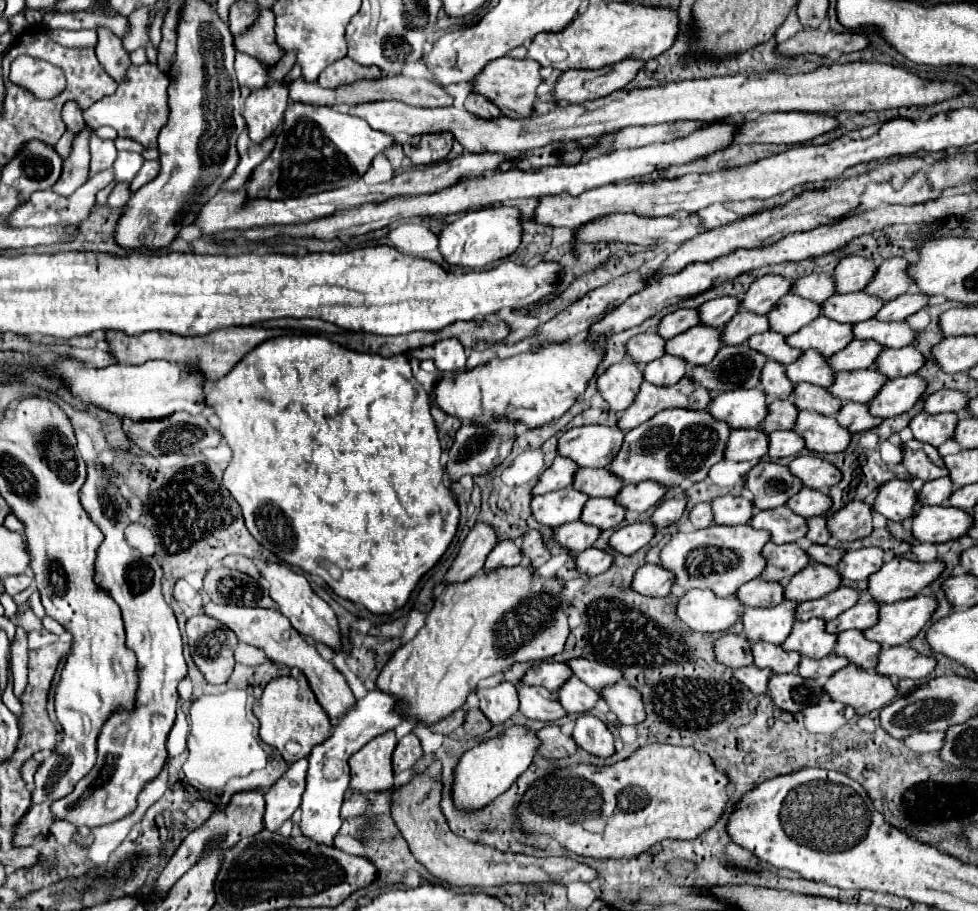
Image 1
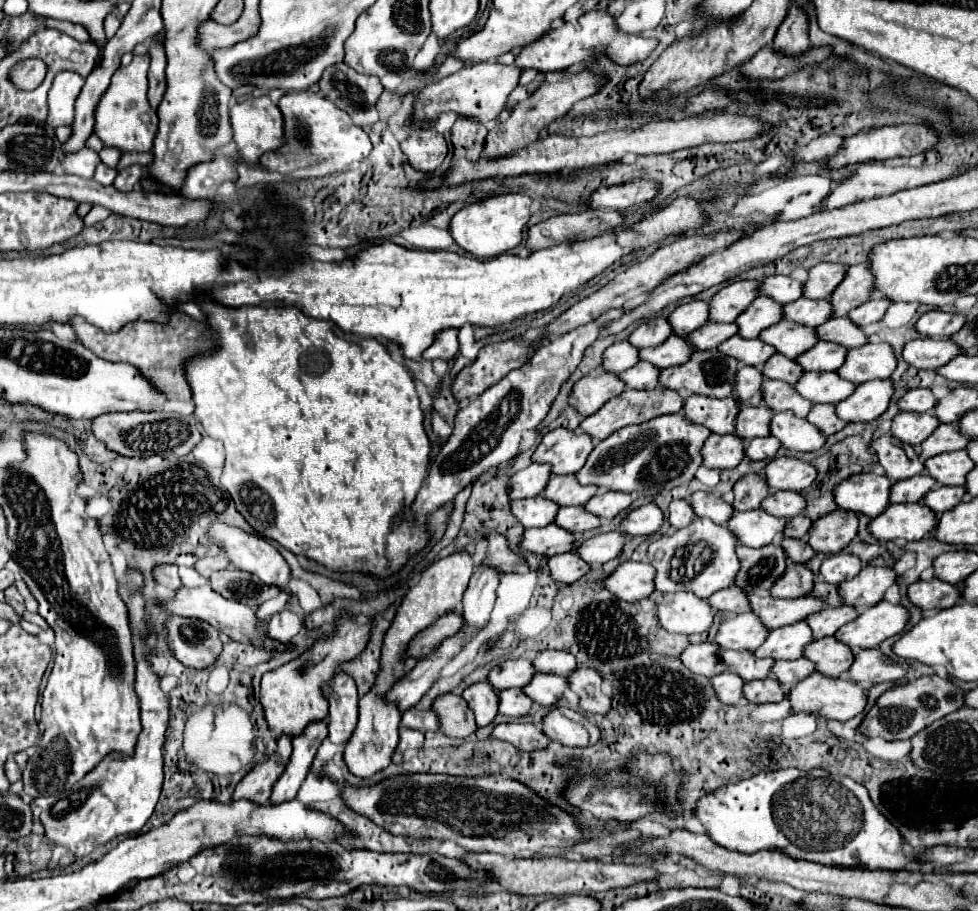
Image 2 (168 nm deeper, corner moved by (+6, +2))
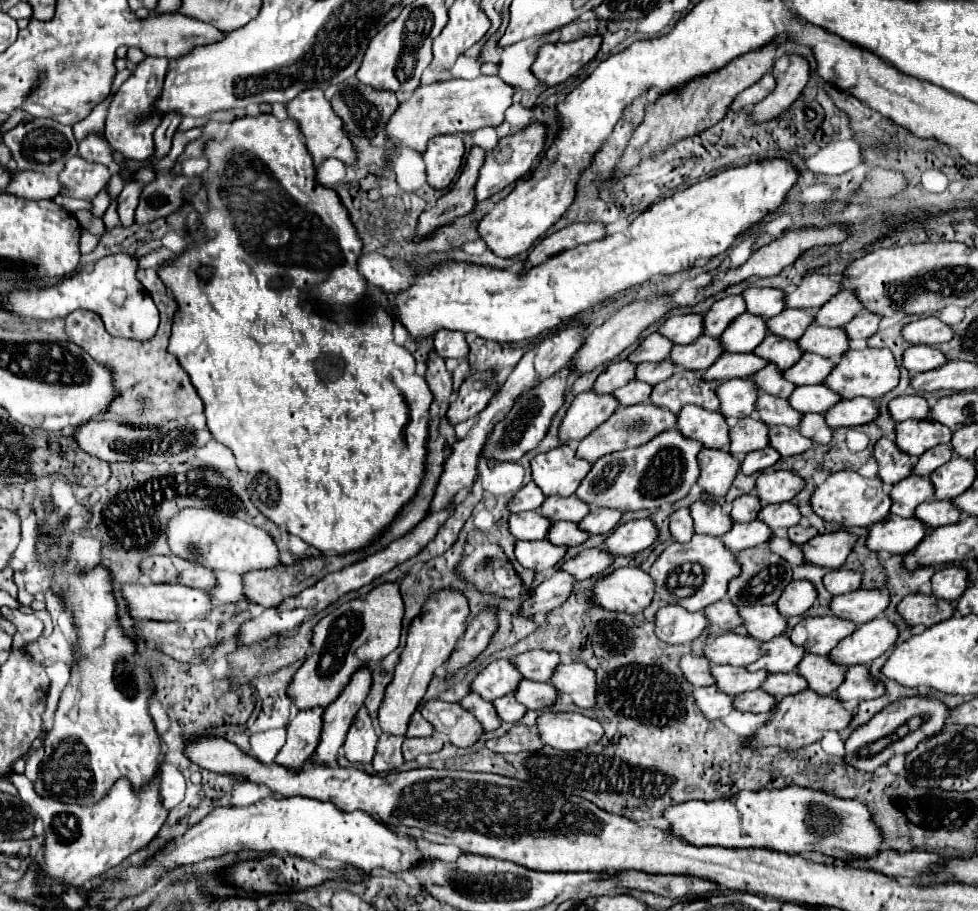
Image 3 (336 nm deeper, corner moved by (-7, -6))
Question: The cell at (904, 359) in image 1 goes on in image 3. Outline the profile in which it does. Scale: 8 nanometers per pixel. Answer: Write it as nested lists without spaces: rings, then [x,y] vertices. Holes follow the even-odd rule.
[[[864,348],[864,350],[850,350],[838,366],[830,372],[830,378],[826,378],[826,386],[830,386],[836,394],[842,398],[882,398],[886,392],[894,390],[900,380],[900,368],[888,348]]]

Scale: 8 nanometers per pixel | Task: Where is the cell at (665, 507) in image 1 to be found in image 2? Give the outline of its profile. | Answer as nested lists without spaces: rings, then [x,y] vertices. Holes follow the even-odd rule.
[[[645,504],[637,510],[631,510],[621,520],[621,532],[625,536],[651,536],[655,534],[663,524],[663,512],[653,504]]]

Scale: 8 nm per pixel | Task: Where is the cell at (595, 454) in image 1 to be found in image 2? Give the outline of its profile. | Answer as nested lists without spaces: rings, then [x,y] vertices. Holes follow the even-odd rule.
[[[557,428],[543,436],[531,460],[535,464],[549,464],[551,474],[555,476],[565,476],[577,474],[577,470],[581,470],[591,450],[593,440],[585,432]]]

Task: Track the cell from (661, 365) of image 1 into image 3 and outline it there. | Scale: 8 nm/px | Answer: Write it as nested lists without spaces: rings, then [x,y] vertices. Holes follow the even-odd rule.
[[[632,380],[626,386],[618,388],[614,392],[614,396],[620,402],[620,406],[630,406],[630,404],[640,404],[640,402],[644,402],[644,404],[650,402],[650,392],[652,392],[650,384],[640,382],[640,380]]]

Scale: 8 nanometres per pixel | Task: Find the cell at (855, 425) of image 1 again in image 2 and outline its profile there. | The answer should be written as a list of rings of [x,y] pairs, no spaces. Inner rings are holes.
[[[813,404],[813,410],[807,414],[807,420],[813,422],[813,426],[817,426],[825,436],[839,432],[847,424],[837,418],[835,404]]]

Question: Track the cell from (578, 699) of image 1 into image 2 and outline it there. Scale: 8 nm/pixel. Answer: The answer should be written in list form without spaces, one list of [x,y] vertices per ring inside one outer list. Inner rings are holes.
[[[535,674],[533,682],[529,682],[529,686],[523,686],[523,694],[527,694],[529,698],[533,698],[535,704],[541,706],[553,706],[559,698],[561,692],[567,688],[565,678],[561,676],[553,676],[553,674]]]

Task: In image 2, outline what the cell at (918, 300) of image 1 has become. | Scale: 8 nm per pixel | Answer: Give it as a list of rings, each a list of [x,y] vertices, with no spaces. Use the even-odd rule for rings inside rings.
[[[875,296],[875,298],[871,298],[871,300],[867,300],[867,302],[863,302],[861,306],[857,306],[853,312],[849,312],[847,316],[851,318],[851,322],[855,322],[859,328],[865,328],[865,326],[869,326],[869,324],[873,324],[873,322],[879,322],[881,318],[883,318],[883,314],[885,314],[885,310],[889,308],[889,300],[885,300],[885,298],[881,298],[881,296]]]

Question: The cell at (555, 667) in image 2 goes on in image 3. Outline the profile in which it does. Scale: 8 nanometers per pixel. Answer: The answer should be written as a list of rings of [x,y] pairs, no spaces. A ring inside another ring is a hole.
[[[530,650],[518,654],[518,658],[512,658],[510,662],[518,666],[518,670],[524,674],[526,680],[534,680],[534,682],[550,682],[552,674],[562,664],[560,654],[546,650]]]

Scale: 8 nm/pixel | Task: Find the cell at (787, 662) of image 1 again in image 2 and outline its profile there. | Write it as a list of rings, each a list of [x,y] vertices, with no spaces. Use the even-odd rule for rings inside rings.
[[[723,650],[719,654],[721,662],[727,666],[727,670],[735,672],[739,678],[743,678],[745,682],[755,680],[755,678],[767,678],[769,670],[773,666],[771,658],[761,658],[757,660],[753,656],[753,652],[737,652],[737,650]]]

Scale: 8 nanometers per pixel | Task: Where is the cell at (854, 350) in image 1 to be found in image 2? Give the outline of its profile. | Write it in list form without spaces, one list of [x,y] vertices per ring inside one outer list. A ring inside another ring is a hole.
[[[817,342],[817,346],[809,348],[805,354],[797,356],[795,362],[805,370],[813,372],[825,372],[825,370],[837,370],[845,362],[847,348],[831,344],[831,342]]]

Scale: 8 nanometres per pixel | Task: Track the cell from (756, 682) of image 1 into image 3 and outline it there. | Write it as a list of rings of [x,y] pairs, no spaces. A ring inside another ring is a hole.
[[[708,686],[708,688],[696,688],[694,698],[698,700],[698,710],[706,714],[710,720],[718,720],[734,712],[734,696],[722,694],[718,686]]]

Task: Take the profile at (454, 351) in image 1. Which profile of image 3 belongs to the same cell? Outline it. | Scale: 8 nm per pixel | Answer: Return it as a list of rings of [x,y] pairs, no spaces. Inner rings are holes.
[[[440,330],[440,332],[434,336],[434,348],[436,348],[436,354],[438,354],[440,358],[444,358],[444,360],[448,360],[448,358],[464,360],[464,358],[468,358],[468,354],[470,354],[466,336],[464,336],[462,332]]]

